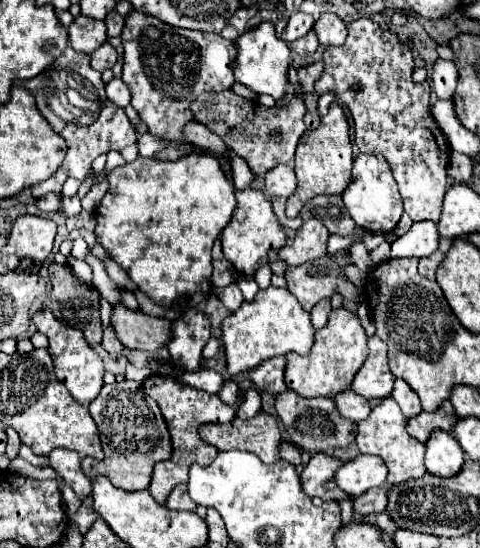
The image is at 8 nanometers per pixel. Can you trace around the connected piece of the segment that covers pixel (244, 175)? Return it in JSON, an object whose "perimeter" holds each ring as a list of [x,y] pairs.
{"perimeter":[[[237,153],[231,155],[231,169],[233,169],[233,181],[235,181],[235,189],[245,189],[251,181],[253,181],[253,173],[247,165],[247,161],[243,157],[239,157]]]}

